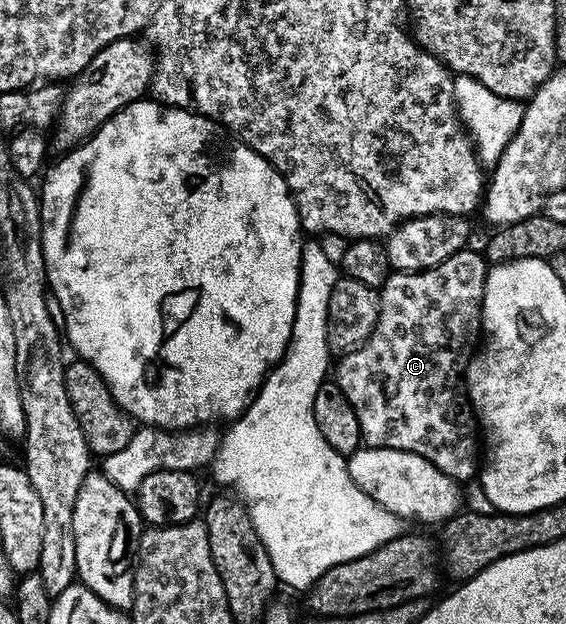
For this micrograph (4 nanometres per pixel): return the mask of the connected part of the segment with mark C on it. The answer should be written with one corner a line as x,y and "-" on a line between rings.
462,249
455,252
447,261
443,261
437,267
429,267
425,271
393,271
389,279
379,288
381,304
379,305
379,321
371,333
371,337
359,349
340,356
335,367
335,381
343,389
347,401
351,401
351,409
355,409
355,417
359,417
359,429
362,440
371,447
390,447
400,451
419,453
419,457
427,457
431,465
435,465
443,473
451,478
464,481
478,474
479,471
479,424
476,415
473,414
473,404
469,402
469,389
465,386
465,371
469,368
469,360
475,354
475,348
479,343
481,330
481,306
483,305
483,293
485,282
489,276
490,264
480,250
469,251

